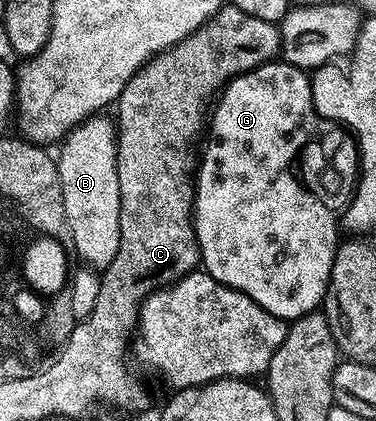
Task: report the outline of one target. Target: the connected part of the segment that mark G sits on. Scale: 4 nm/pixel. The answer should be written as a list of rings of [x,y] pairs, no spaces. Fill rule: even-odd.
[[[274,59],[266,65],[255,67],[251,71],[234,77],[216,98],[211,109],[211,120],[207,125],[209,142],[205,145],[205,154],[199,157],[195,170],[195,196],[193,198],[193,226],[197,232],[197,242],[201,248],[201,265],[219,283],[246,293],[259,307],[271,311],[271,315],[280,317],[286,323],[314,312],[324,302],[329,286],[329,276],[333,260],[337,254],[339,236],[337,225],[342,224],[345,209],[353,199],[359,180],[359,150],[352,133],[346,131],[338,122],[329,121],[315,111],[313,102],[313,83],[310,74],[304,69],[297,69],[284,59]]]

